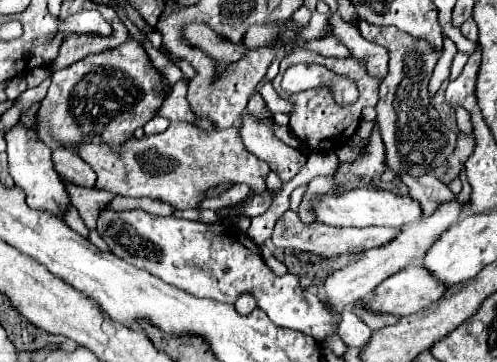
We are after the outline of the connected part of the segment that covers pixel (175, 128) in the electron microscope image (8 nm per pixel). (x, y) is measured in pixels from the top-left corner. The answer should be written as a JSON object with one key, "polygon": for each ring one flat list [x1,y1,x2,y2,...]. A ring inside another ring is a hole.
{"polygon":[[179,121,171,123,167,131,159,135,129,139,125,149,119,153,105,149,105,145,85,145,79,157,83,157,95,169,95,189,113,191,120,196,163,201,173,209,195,207,203,199,197,197,197,193,209,185,217,185,217,181,247,183,259,197,267,191,265,177,269,173,269,165,245,149,239,135,239,125,205,135,197,133,191,123]]}

